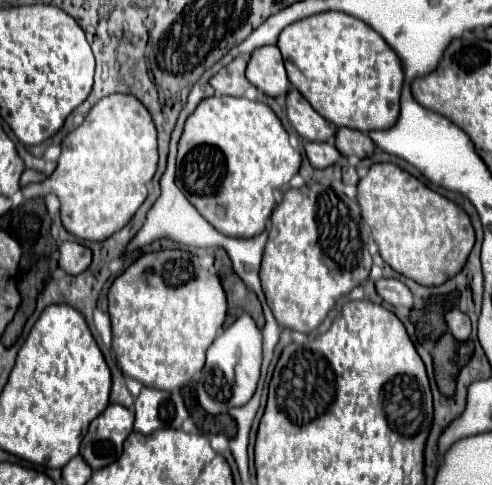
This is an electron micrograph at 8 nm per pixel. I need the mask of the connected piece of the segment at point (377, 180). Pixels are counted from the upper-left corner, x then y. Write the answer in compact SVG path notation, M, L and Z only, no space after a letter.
M375 164L359 182L359 204L381 258L423 286L439 286L461 272L475 244L467 212L395 164Z

